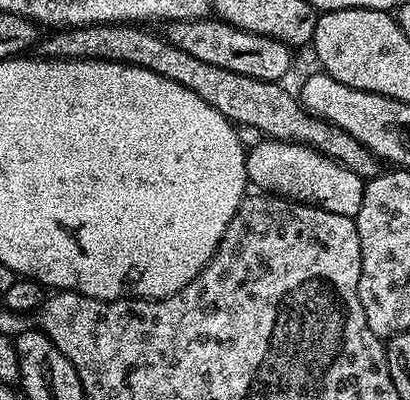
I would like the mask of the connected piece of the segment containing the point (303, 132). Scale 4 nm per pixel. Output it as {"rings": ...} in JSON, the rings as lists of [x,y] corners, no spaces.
{"rings":[[[98,22],[95,26],[76,26],[74,28],[59,28],[48,36],[40,37],[37,43],[37,54],[40,58],[96,58],[98,62],[124,62],[130,66],[149,68],[151,72],[157,72],[201,96],[205,104],[217,108],[221,116],[225,116],[233,124],[240,127],[252,126],[260,130],[260,135],[271,140],[281,142],[300,142],[302,146],[312,146],[314,150],[320,150],[325,156],[329,156],[337,164],[349,168],[351,172],[357,172],[357,176],[364,180],[375,178],[381,172],[381,159],[373,152],[369,152],[361,144],[361,140],[353,140],[349,132],[337,128],[328,122],[326,118],[317,118],[304,108],[302,102],[294,93],[291,94],[279,82],[266,82],[257,80],[253,76],[241,76],[241,72],[229,72],[229,68],[217,68],[217,64],[205,64],[205,60],[196,60],[189,56],[189,52],[181,52],[177,44],[173,44],[162,33],[155,34],[151,28],[140,28],[135,24],[108,24]]]}

